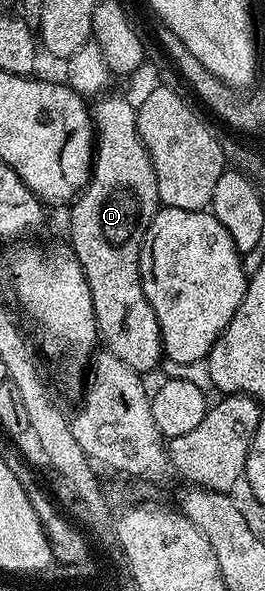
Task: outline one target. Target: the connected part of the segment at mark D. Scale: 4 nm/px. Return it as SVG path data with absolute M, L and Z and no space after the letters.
M102 95L93 102L92 116L96 130L94 163L90 166L90 181L82 188L69 206L70 238L68 244L74 250L76 259L86 276L86 282L94 304L94 318L98 324L98 335L105 352L116 355L120 363L126 363L139 375L146 375L149 369L157 370L163 360L162 336L156 323L156 315L142 290L140 275L140 251L142 240L160 208L156 173L152 159L138 134L135 106L122 97Z

